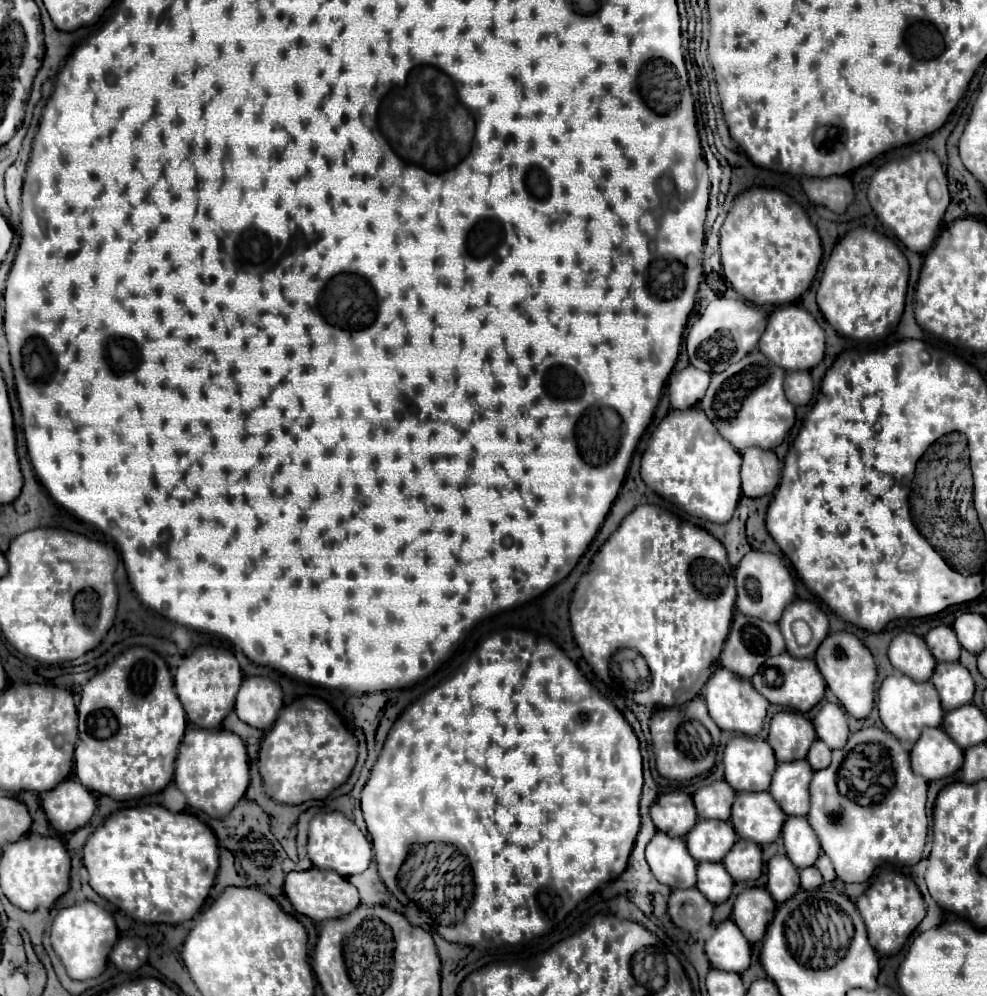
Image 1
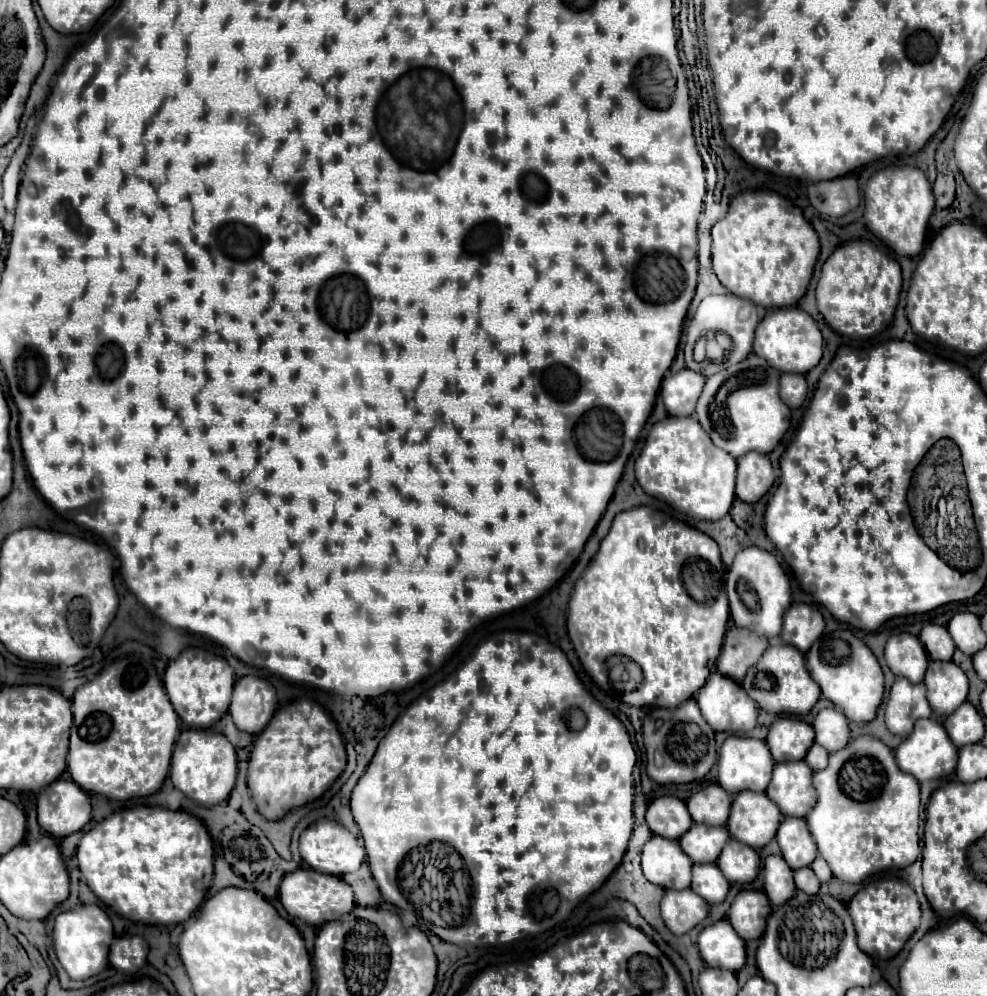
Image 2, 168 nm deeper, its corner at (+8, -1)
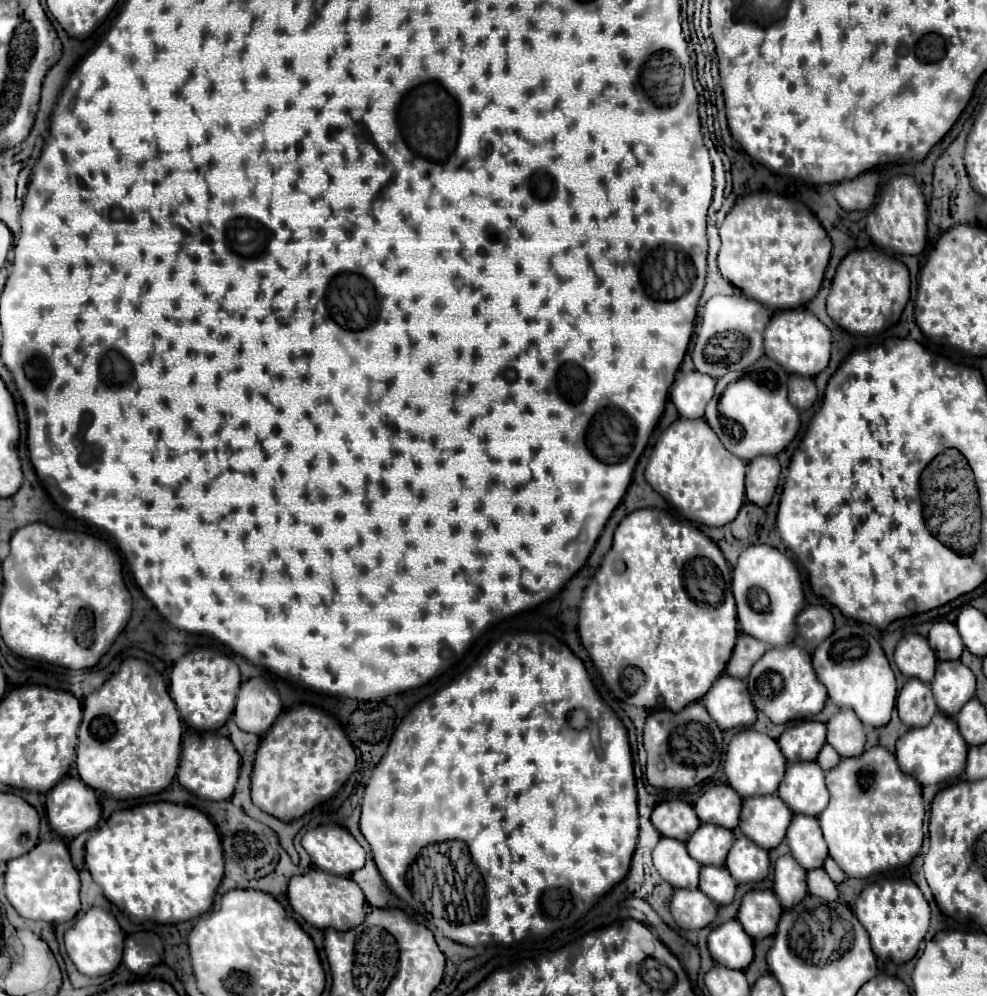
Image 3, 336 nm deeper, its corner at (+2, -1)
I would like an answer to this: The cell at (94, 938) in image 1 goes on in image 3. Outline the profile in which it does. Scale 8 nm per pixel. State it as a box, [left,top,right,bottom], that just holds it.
[64,908,124,976]

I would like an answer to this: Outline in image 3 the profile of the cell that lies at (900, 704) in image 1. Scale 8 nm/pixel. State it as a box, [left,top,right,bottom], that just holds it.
[896,678,936,728]

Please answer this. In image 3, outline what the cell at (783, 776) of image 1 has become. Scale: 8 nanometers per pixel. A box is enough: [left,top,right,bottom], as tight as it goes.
[778,762,828,816]

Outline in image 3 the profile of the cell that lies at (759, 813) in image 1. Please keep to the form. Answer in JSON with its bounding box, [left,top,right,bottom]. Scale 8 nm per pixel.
[740,794,792,850]

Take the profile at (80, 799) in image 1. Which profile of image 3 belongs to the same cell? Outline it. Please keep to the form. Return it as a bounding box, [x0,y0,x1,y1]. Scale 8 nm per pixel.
[46,776,100,838]

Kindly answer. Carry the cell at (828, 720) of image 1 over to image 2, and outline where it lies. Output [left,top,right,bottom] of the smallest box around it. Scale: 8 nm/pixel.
[814,708,850,752]

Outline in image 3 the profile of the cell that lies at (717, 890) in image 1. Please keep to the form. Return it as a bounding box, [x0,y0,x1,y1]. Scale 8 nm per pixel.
[700,866,736,906]

